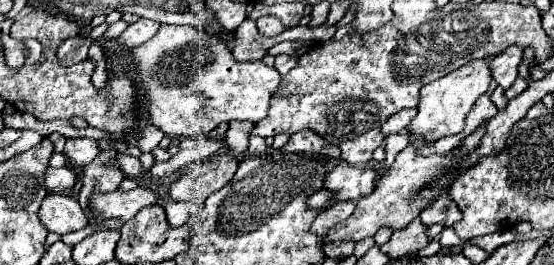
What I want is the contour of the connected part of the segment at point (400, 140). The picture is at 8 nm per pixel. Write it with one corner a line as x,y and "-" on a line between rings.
398,133
389,135
387,139
385,139
385,167
386,169
391,167
391,163
393,163
393,159
395,159
395,155
399,153
399,151
403,151
405,147
409,147
411,143
415,141
415,137
413,135
407,135
407,133

